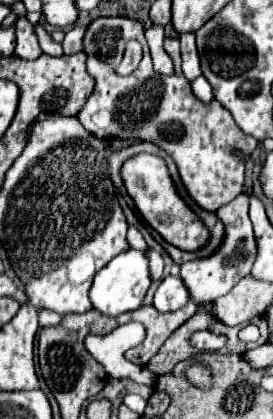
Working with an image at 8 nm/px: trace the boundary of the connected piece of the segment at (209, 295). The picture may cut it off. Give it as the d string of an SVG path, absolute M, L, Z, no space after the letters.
M241 193L233 201L221 205L221 209L217 209L217 215L225 223L225 241L223 241L221 249L209 259L183 263L181 273L179 273L181 281L185 281L185 287L189 289L191 301L195 305L207 305L207 303L215 301L217 297L225 295L227 291L231 291L231 287L237 285L237 281L241 277L251 273L251 267L253 267L253 261L257 255L255 235L253 235L253 227L249 221L249 197L247 197L247 193Z

